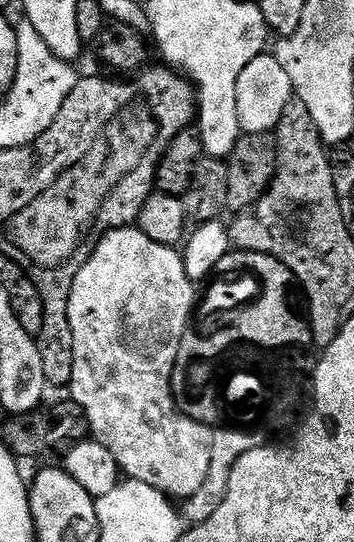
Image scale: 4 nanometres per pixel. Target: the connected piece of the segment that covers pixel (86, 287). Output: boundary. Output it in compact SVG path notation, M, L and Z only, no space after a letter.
M136 227L111 229L93 246L93 253L87 259L87 263L83 263L79 275L75 275L67 310L70 332L74 336L74 375L67 389L68 392L73 392L71 394L72 400L77 402L86 413L88 432L91 434L92 440L97 441L103 447L107 447L107 451L111 451L111 455L115 455L117 465L126 478L133 478L150 484L151 487L157 488L159 492L170 499L177 499L177 497L188 499L195 495L199 487L206 481L207 471L210 470L211 464L211 445L214 430L203 422L197 422L182 413L178 408L174 392L173 380L177 369L175 368L177 356L181 353L181 343L183 344L186 340L184 328L195 308L193 289L195 289L195 282L187 275L184 256L176 248L160 245L151 239L147 239L147 235L143 235L141 230Z

